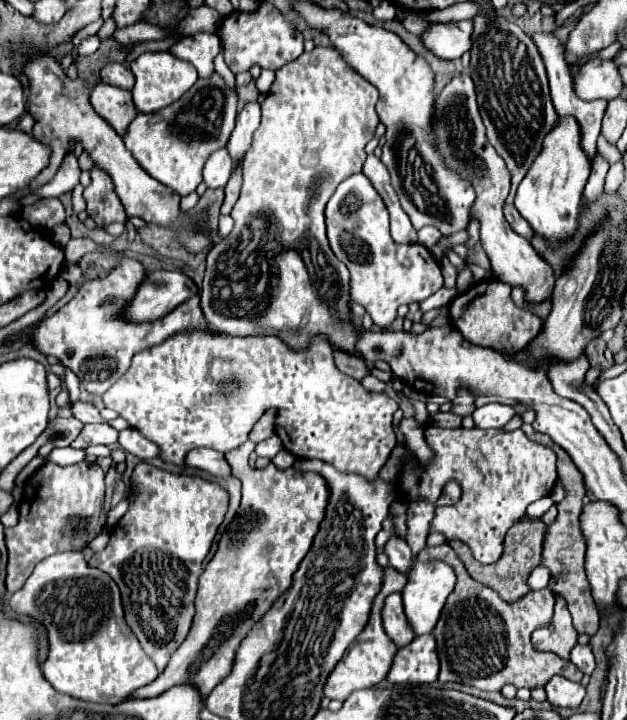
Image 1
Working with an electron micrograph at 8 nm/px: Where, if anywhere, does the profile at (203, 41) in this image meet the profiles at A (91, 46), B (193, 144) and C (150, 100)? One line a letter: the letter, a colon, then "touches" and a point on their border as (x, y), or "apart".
A: apart
B: touches (205, 77)
C: touches (185, 60)

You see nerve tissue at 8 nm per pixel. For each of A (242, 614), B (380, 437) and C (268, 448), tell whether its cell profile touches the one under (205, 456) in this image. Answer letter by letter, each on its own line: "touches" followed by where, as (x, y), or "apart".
A: touches (229, 464)
B: touches (201, 447)
C: apart

